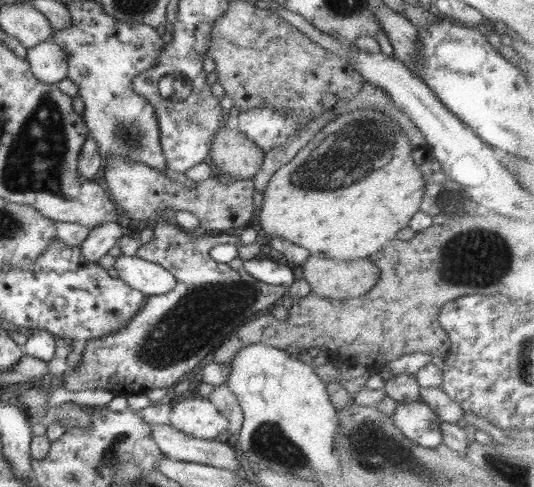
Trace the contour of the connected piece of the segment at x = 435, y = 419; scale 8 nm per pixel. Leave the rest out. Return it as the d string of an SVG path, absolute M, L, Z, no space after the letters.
M418 400L411 403L399 403L395 413L391 416L393 423L402 431L403 435L406 435L412 442L415 442L418 446L426 448L436 448L443 444L443 438L441 433L441 418L422 400Z

